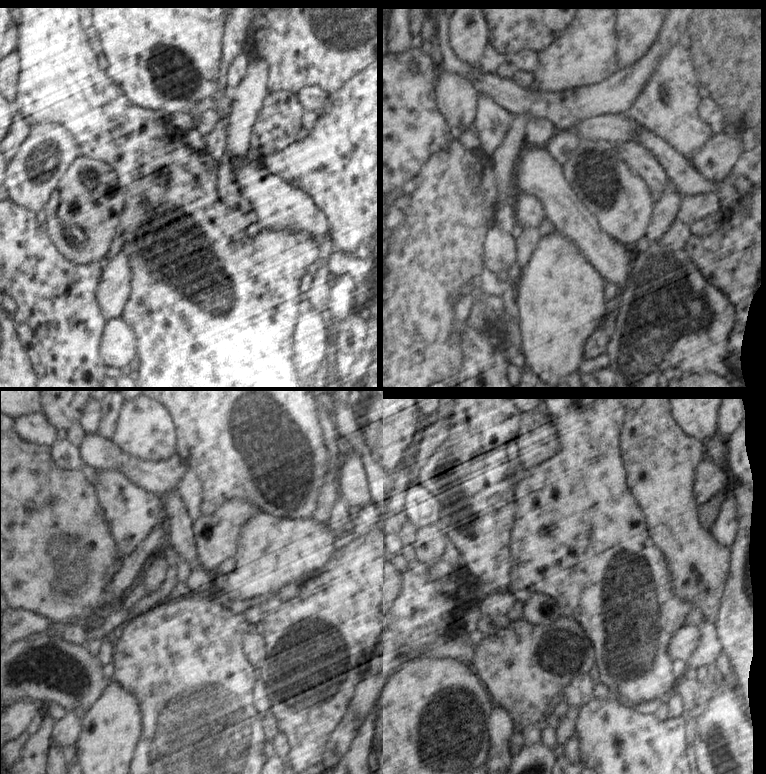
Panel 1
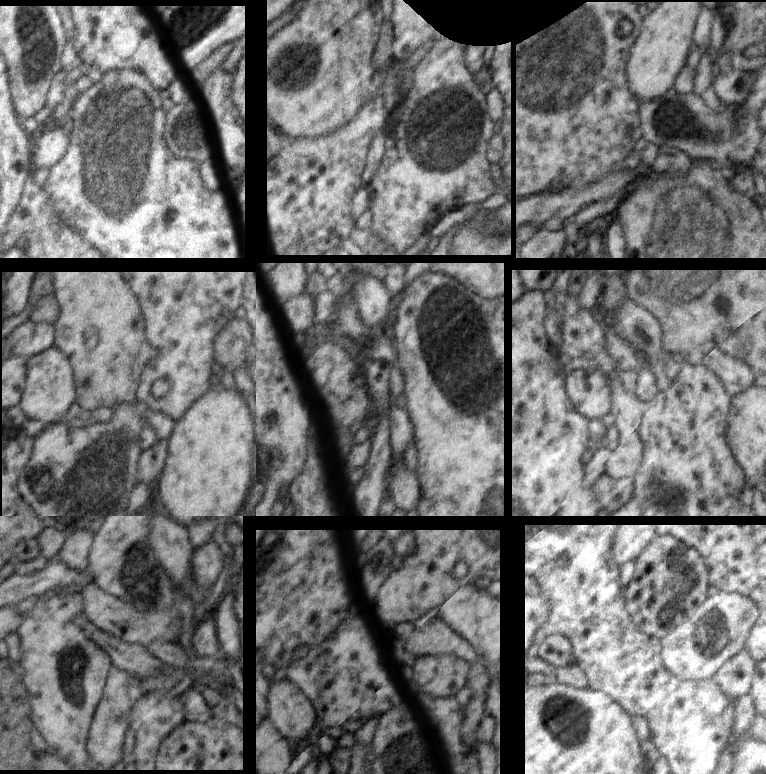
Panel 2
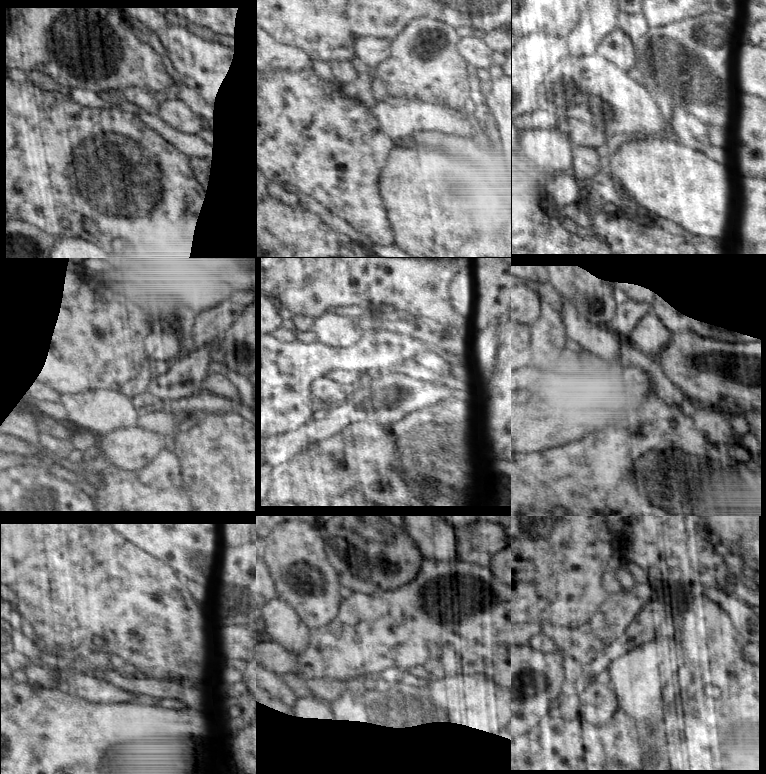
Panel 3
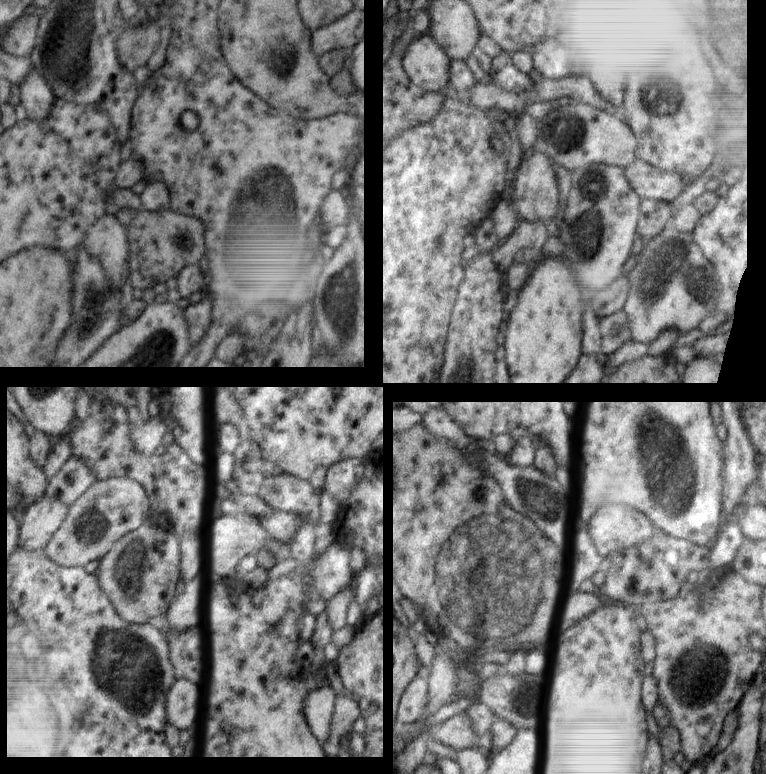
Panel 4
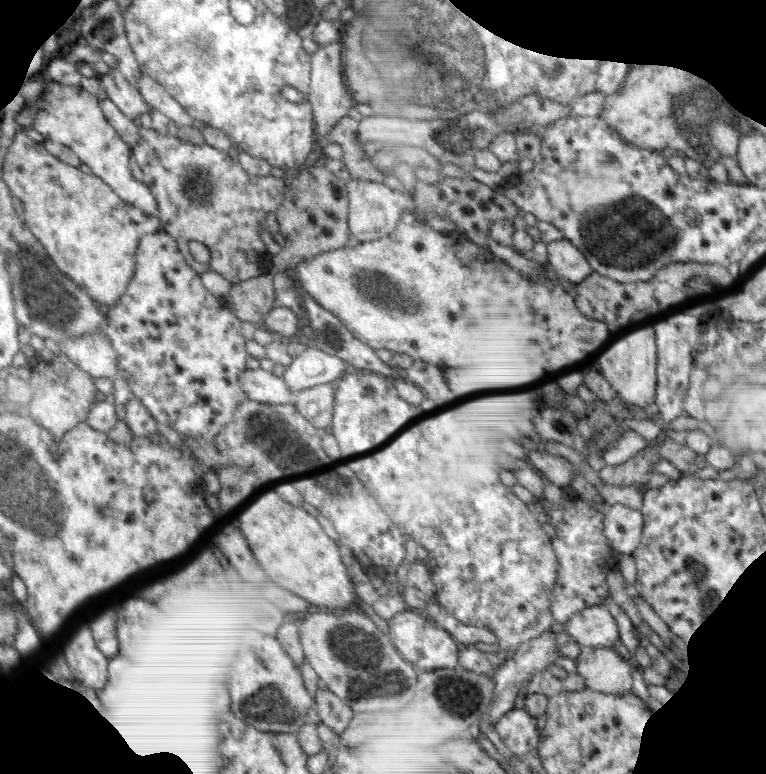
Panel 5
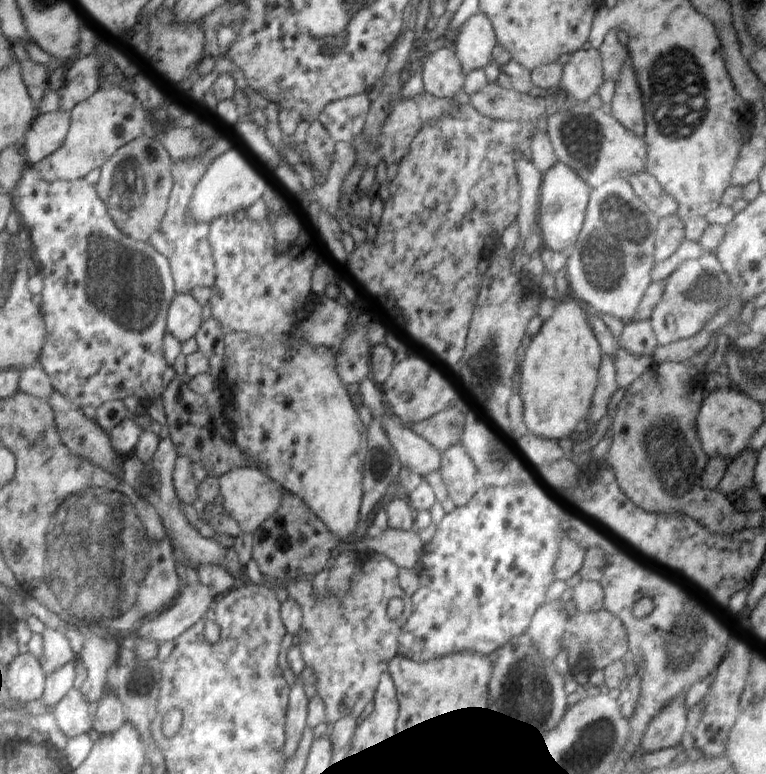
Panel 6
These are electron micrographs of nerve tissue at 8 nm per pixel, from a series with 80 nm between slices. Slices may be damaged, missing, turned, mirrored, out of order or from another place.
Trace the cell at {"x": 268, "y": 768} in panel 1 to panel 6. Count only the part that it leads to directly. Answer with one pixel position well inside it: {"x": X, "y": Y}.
{"x": 318, "y": 766}

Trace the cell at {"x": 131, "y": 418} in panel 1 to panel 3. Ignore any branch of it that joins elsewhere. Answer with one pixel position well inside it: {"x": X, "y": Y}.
{"x": 335, "y": 329}

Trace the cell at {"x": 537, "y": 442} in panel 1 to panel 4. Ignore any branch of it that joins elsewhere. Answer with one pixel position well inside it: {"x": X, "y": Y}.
{"x": 136, "y": 46}

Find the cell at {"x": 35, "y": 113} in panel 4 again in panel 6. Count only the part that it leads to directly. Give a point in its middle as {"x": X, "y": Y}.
{"x": 460, "y": 477}

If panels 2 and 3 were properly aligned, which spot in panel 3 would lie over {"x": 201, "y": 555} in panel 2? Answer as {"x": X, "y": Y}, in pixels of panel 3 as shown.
{"x": 559, "y": 153}

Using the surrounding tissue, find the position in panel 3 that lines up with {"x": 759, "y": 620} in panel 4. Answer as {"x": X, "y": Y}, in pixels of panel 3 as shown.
{"x": 308, "y": 215}

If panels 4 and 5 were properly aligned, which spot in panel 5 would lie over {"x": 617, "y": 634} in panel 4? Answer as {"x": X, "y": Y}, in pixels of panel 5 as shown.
{"x": 280, "y": 143}

